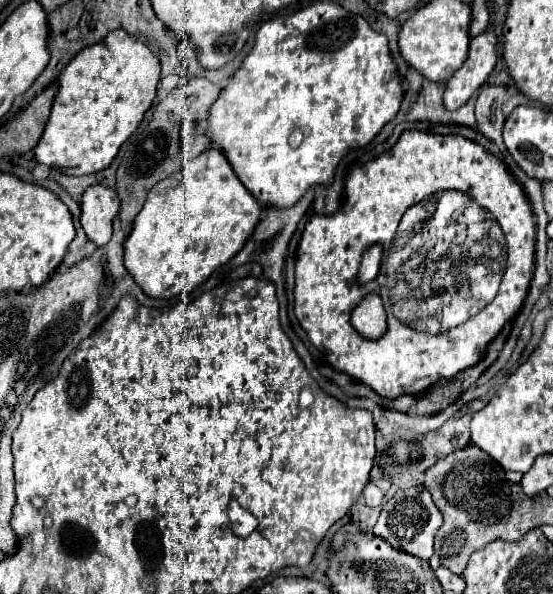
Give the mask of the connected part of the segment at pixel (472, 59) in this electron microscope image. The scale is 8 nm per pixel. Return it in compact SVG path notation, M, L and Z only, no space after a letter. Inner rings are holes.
M491 28L471 38L465 64L447 82L447 90L443 96L445 108L449 110L461 108L485 84L489 74L495 70L497 50L499 50L497 34Z

